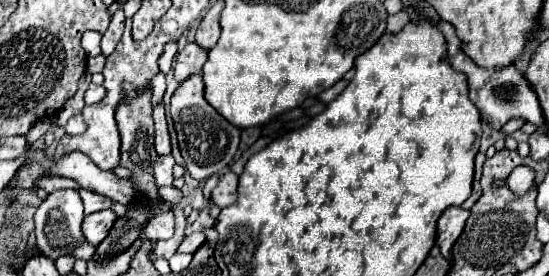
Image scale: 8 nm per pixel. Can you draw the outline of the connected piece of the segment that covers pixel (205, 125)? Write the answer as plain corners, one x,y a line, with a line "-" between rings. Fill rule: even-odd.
195,74
193,78
187,78
185,82
179,84
179,88
171,98
171,118
179,138
179,148
185,160
185,168
195,180
207,180
209,176
219,174
223,168
227,168
233,162
241,130
229,124
221,114
217,114
207,104
207,100
203,98
201,74

